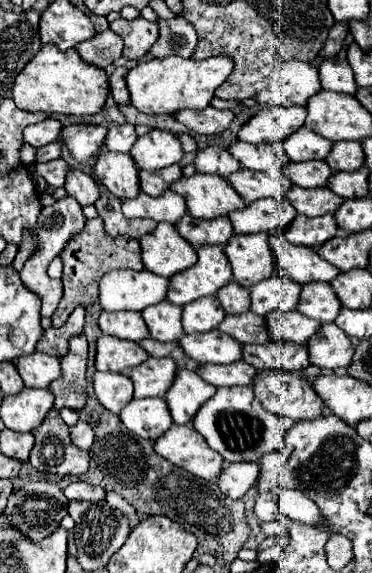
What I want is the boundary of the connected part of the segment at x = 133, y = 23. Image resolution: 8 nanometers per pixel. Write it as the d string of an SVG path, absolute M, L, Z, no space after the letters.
M135 18L135 20L115 20L109 24L109 28L123 38L125 48L123 56L129 60L139 60L149 52L153 42L159 38L159 26L157 22L149 22L145 18Z

